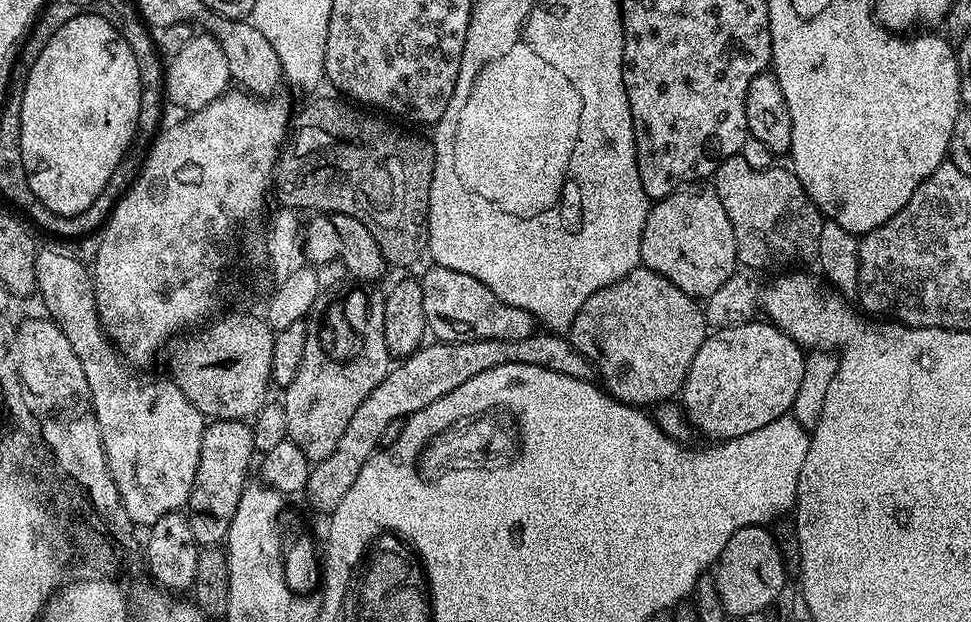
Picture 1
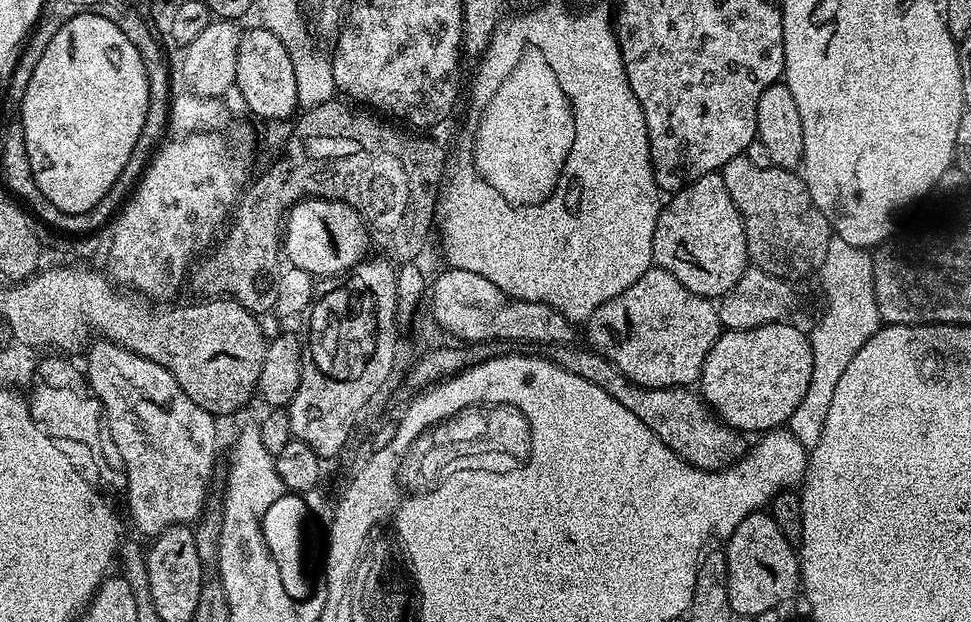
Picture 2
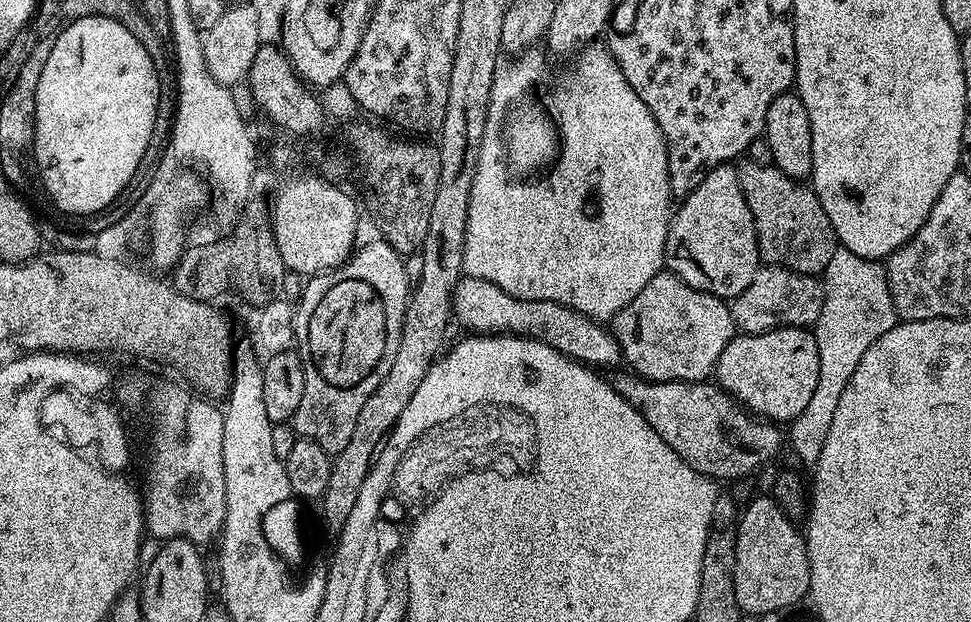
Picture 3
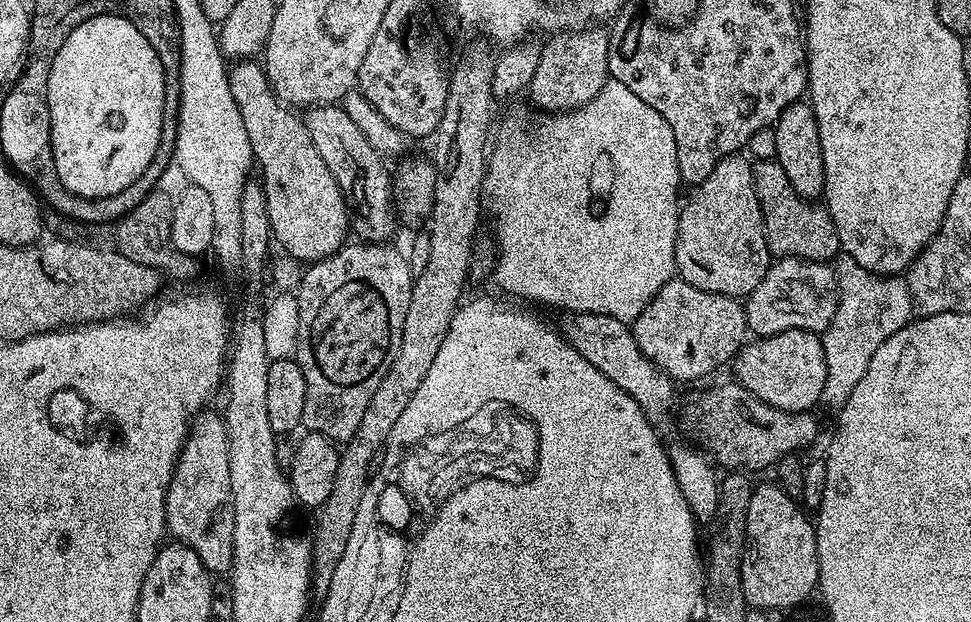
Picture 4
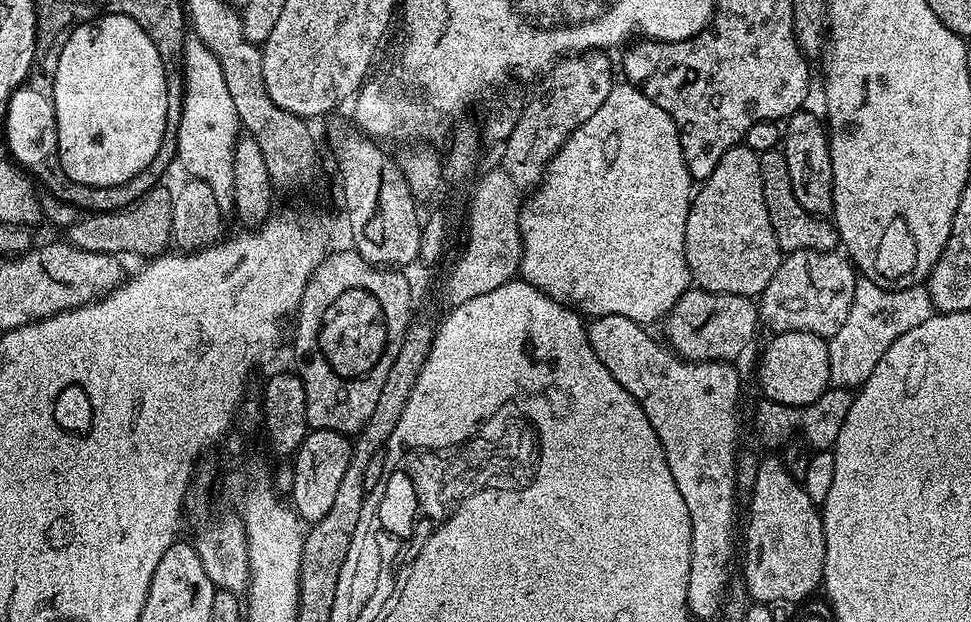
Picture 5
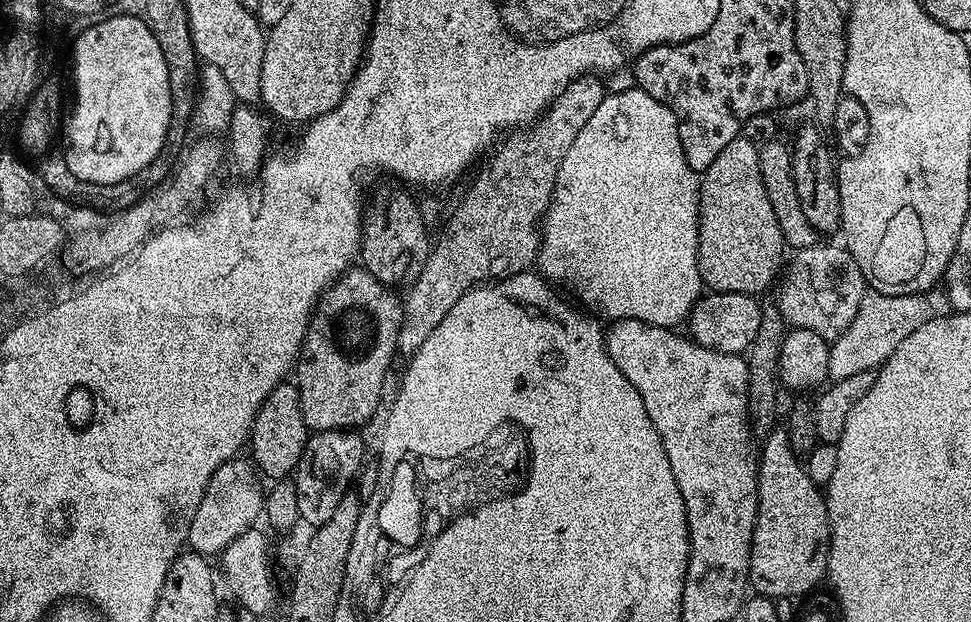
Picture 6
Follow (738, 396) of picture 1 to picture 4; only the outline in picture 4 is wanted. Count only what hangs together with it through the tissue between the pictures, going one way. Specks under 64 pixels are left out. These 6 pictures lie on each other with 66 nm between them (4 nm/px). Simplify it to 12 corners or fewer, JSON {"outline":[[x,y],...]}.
{"outline":[[749,339],[738,383],[771,408],[805,412],[826,382],[823,339]]}

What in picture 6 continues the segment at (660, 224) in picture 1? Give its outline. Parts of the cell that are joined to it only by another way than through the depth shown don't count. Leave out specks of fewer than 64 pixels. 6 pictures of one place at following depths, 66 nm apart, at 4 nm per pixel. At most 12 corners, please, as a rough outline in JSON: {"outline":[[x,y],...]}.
{"outline":[[742,134],[700,181],[698,270],[760,294],[784,235]]}

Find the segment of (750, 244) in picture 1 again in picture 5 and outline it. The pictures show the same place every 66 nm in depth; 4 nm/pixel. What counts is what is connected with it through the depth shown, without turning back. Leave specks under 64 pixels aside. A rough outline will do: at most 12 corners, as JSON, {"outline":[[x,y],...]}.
{"outline":[[783,151],[761,152],[762,194],[781,253],[835,252],[840,236],[790,186]]}

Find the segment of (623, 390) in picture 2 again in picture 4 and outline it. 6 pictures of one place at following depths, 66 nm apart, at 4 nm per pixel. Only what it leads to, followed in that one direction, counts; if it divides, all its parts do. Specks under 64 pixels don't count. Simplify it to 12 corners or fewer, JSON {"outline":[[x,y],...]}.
{"outline":[[740,383],[694,397],[687,439],[755,474],[815,442],[811,411],[771,408]]}

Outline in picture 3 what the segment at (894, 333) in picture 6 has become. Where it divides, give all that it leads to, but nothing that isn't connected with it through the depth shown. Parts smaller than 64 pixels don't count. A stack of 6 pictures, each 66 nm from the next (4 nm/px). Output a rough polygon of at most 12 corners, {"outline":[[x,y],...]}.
{"outline":[[837,246],[818,384],[786,434],[815,466],[862,354],[898,322],[881,261]]}

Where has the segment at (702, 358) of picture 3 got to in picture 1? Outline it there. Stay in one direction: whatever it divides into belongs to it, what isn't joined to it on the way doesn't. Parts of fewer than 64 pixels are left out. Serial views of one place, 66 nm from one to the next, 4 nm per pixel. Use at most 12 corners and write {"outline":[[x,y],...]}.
{"outline":[[643,266],[570,329],[608,395],[671,401],[703,307]]}

